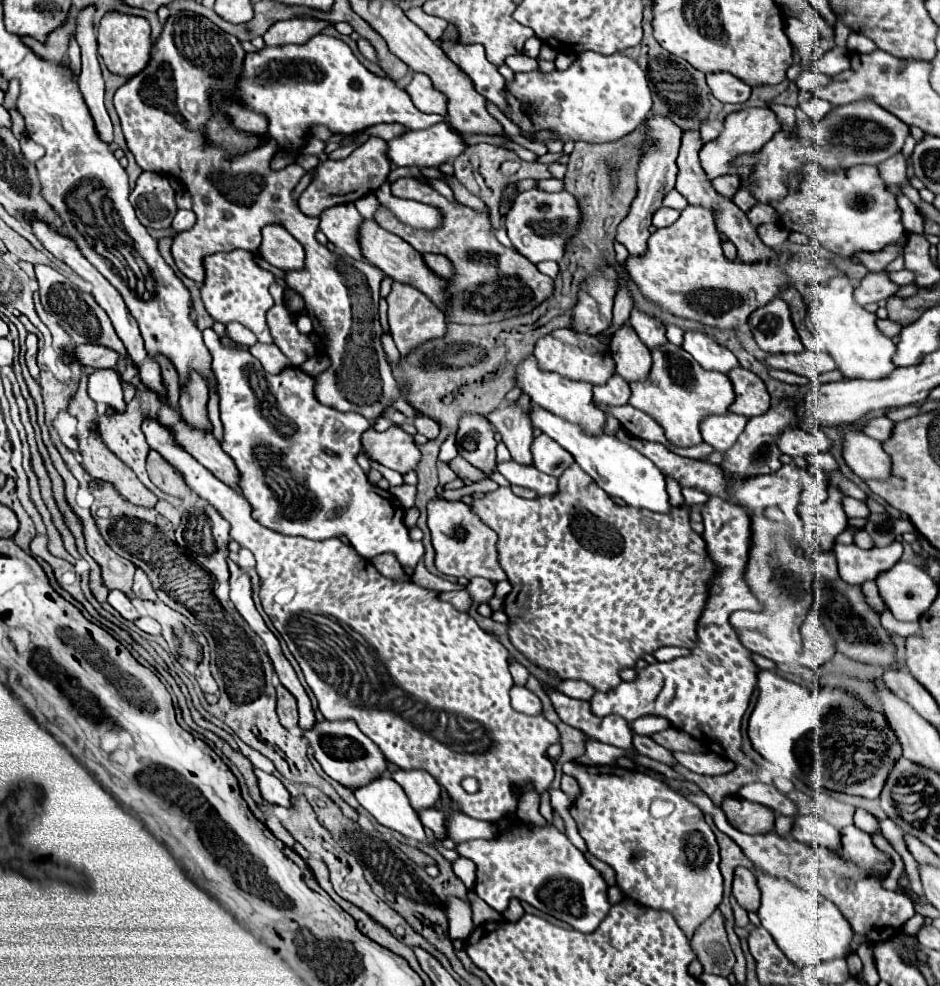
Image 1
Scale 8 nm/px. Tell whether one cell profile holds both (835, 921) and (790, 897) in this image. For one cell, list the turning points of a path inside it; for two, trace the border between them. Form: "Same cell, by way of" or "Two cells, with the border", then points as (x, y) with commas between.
Same cell, by way of (818, 924)

